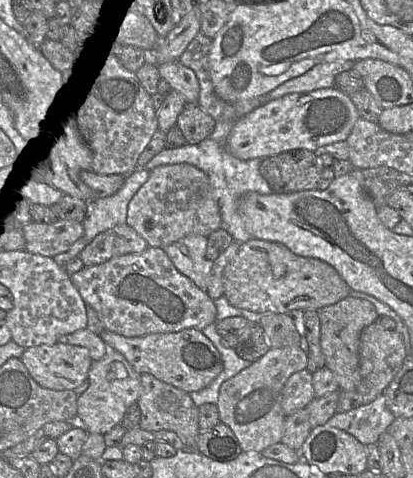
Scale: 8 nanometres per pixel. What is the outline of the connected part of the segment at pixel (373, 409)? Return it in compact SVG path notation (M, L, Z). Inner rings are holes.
M383 394L368 404L341 413L335 413L327 425L346 431L363 445L377 444L380 435L396 419L386 405Z

